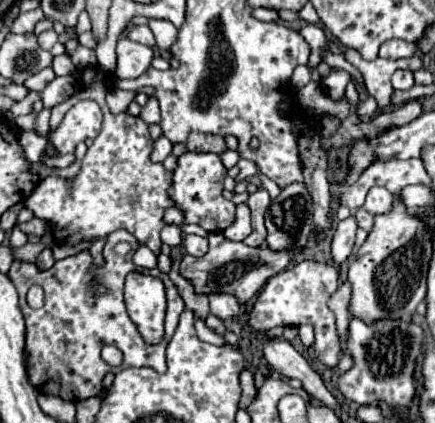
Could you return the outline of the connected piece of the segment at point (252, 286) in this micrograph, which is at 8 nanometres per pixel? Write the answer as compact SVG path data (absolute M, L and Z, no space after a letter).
M209 233L209 251L203 257L183 257L181 261L181 275L193 281L195 291L213 293L213 291L227 291L235 293L241 303L247 303L265 283L269 277L287 269L287 265L305 249L303 247L289 247L283 251L273 251L267 245L249 247L239 241L227 239L223 233Z

